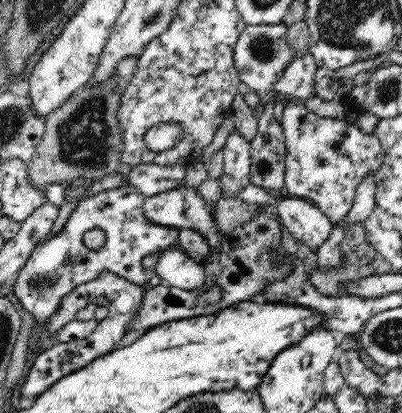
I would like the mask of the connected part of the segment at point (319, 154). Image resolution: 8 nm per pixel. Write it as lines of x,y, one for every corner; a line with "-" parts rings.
293,101
285,104
280,124
285,136
285,186
284,194
306,199
322,209
322,212
338,225
350,212
354,202
355,190
362,178
376,172
385,160
380,139
375,135
362,132
352,121
322,118
309,111
304,104

